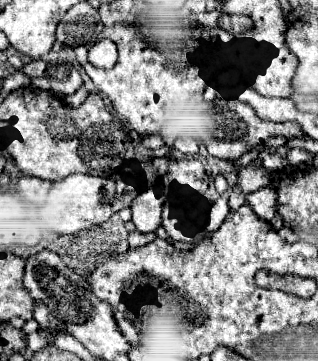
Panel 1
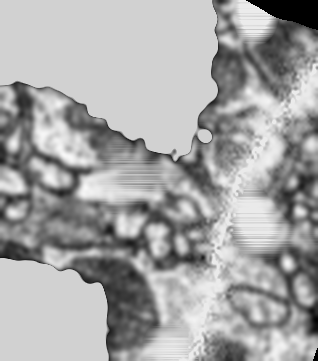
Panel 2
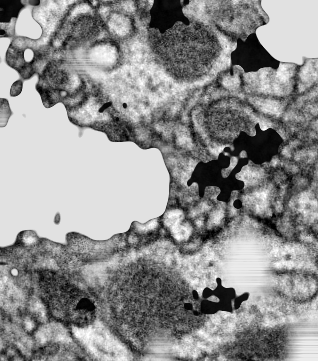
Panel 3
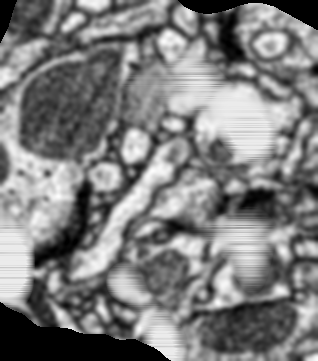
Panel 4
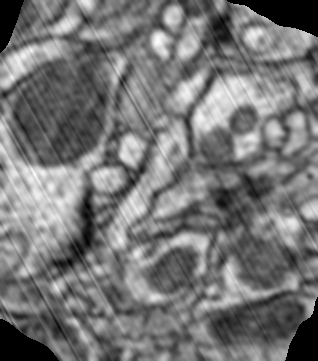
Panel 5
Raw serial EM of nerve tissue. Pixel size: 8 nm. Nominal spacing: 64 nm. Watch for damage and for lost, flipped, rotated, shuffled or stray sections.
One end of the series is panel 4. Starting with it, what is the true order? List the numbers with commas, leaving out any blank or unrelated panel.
4, 5, 2, 3, 1

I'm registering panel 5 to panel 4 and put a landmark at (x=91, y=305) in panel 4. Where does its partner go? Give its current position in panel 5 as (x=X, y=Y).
(x=98, y=309)

